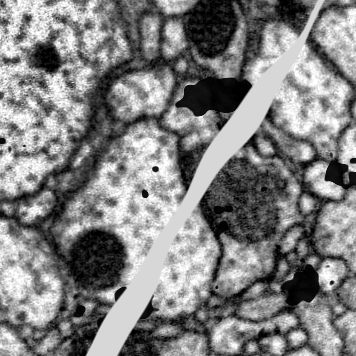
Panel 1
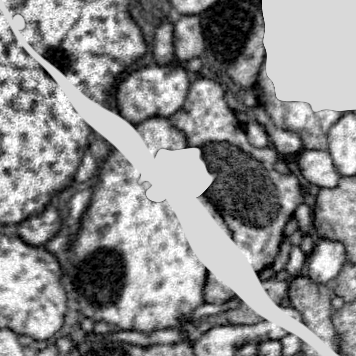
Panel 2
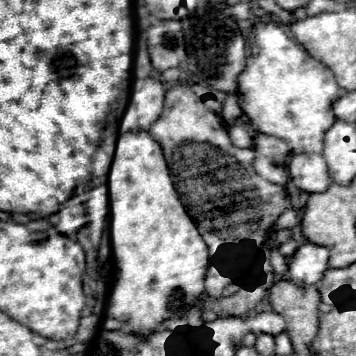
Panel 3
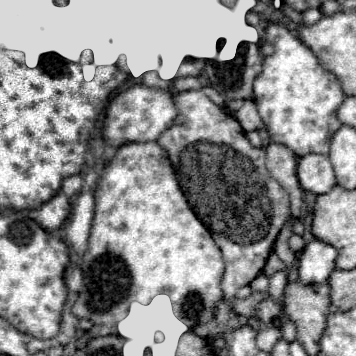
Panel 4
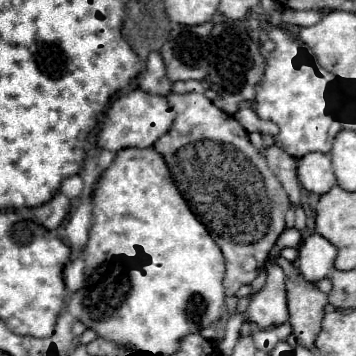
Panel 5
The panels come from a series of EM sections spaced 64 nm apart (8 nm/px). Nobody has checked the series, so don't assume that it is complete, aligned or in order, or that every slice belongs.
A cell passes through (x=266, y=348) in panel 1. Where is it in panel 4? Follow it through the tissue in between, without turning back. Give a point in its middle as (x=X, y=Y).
(x=280, y=352)

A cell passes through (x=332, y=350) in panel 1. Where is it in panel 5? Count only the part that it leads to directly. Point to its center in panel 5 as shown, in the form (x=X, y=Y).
(x=306, y=305)

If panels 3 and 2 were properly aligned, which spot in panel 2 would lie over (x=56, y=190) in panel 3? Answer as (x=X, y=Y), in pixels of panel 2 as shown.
(x=29, y=200)

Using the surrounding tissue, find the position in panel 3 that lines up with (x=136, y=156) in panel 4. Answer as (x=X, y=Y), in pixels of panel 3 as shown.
(x=128, y=154)

